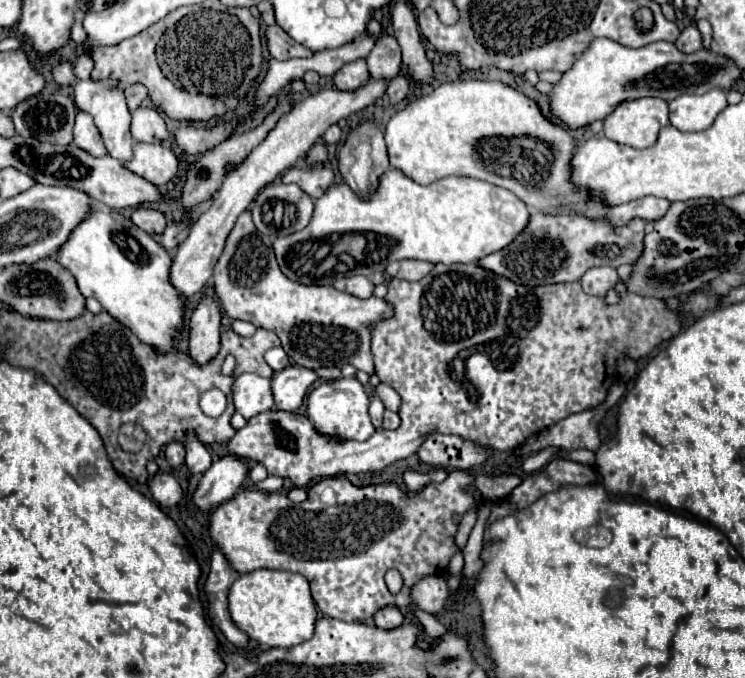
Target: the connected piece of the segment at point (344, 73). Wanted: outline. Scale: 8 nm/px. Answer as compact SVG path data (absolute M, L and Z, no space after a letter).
M356 60L352 64L346 64L334 76L336 88L344 90L344 92L354 92L354 90L362 88L368 80L370 80L370 72L366 66L366 60Z

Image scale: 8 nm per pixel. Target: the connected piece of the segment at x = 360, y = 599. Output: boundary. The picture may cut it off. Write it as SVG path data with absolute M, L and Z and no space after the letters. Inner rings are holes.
M452 470L448 474L448 478L442 482L442 484L428 484L424 486L420 492L404 492L398 484L394 482L382 482L382 484L368 484L368 486L356 486L352 484L350 480L346 478L322 478L320 482L312 484L308 488L308 498L300 504L292 502L284 492L262 492L262 490L242 490L238 492L234 498L230 498L228 502L220 504L216 508L216 512L210 516L210 534L214 538L216 544L220 544L222 552L228 556L228 562L232 564L232 568L236 568L240 574L246 574L246 572L252 572L252 570L258 570L258 568L270 568L270 570L288 570L288 572L298 572L302 576L306 576L310 580L310 586L312 586L312 596L314 596L314 602L318 606L318 610L330 618L336 618L336 620L344 620L344 622L352 622L352 620L366 620L370 618L378 608L384 608L384 606L398 606L398 608L406 608L410 606L410 590L412 586L426 578L426 576L432 576L432 574L442 574L448 570L448 564L452 560L452 556L458 552L456 548L456 532L458 532L458 524L460 524L460 518L464 516L464 512L468 510L480 510L480 502L474 500L474 492L476 492L476 486L474 486L474 476L464 472L464 470ZM390 568L396 568L402 578L404 578L404 588L398 596L392 596L388 590L386 590L386 584L384 584L384 574L390 570Z

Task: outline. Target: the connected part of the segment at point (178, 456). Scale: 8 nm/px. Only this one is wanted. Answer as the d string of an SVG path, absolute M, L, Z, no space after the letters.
M172 442L166 446L166 460L172 470L180 470L184 466L184 446L182 442Z

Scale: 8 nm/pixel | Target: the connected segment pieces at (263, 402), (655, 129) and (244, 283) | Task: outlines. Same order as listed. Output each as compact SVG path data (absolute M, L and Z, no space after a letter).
M240 374L232 384L232 398L236 412L240 412L244 418L252 418L272 408L270 380L256 374Z
M638 98L622 102L604 118L604 136L634 148L656 144L660 130L668 124L668 104L660 98Z
M244 210L238 216L238 220L226 240L226 248L214 268L214 288L216 288L216 296L220 298L226 314L232 320L236 320L236 318L246 320L258 328L276 332L278 338L282 340L282 348L288 352L290 360L294 364L300 364L310 370L318 370L324 366L342 368L344 364L352 364L356 370L374 374L374 360L372 360L372 352L370 352L372 328L380 320L388 320L394 316L392 304L384 298L370 296L364 300L364 298L356 298L348 292L338 292L334 286L304 286L304 284L298 284L298 282L292 282L290 278L286 278L274 258L272 240L256 230L250 210Z

